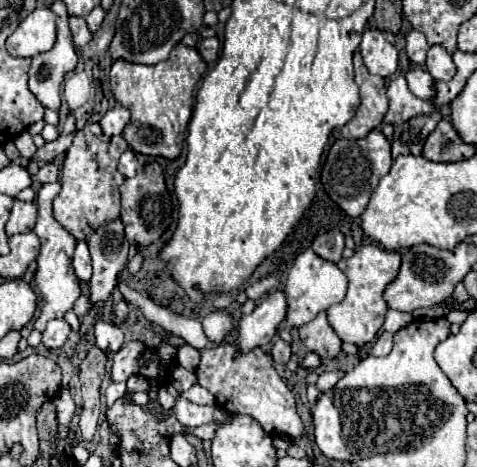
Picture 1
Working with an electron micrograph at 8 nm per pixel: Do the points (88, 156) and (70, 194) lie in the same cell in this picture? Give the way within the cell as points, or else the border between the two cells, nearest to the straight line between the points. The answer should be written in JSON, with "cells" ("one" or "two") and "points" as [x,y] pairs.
{"cells":"one","points":[[71,173]]}

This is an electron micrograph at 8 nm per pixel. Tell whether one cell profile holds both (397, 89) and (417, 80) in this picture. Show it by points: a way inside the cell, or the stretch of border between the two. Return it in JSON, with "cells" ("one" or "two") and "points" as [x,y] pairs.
{"cells":"two","points":[[405,75],[406,82],[408,83],[408,88],[410,88],[410,90],[416,96],[419,96],[420,98],[423,98],[424,100],[431,102]]}

